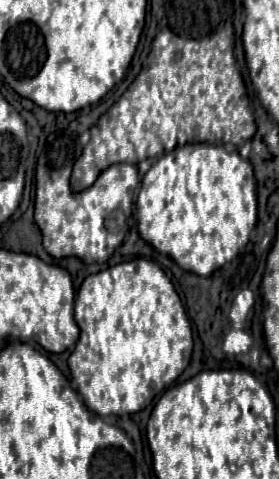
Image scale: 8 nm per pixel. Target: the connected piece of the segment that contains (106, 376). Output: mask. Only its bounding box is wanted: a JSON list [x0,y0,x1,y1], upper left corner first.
[68,259,190,417]

